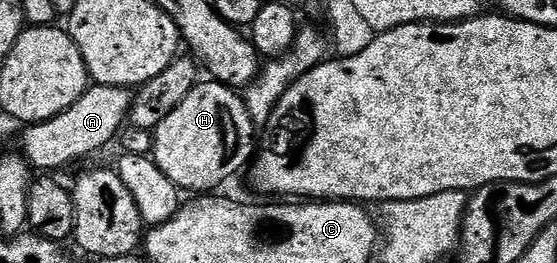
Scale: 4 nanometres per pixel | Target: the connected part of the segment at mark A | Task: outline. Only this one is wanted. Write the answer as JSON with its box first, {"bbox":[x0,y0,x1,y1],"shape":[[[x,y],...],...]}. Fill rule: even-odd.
{"bbox":[21,85,132,173],"shape":[[[90,85],[82,96],[64,113],[52,117],[43,123],[25,128],[22,135],[21,154],[31,168],[42,173],[58,173],[61,167],[74,163],[77,159],[86,159],[97,153],[101,147],[119,138],[124,124],[130,118],[132,95],[125,87],[112,85]]]}

